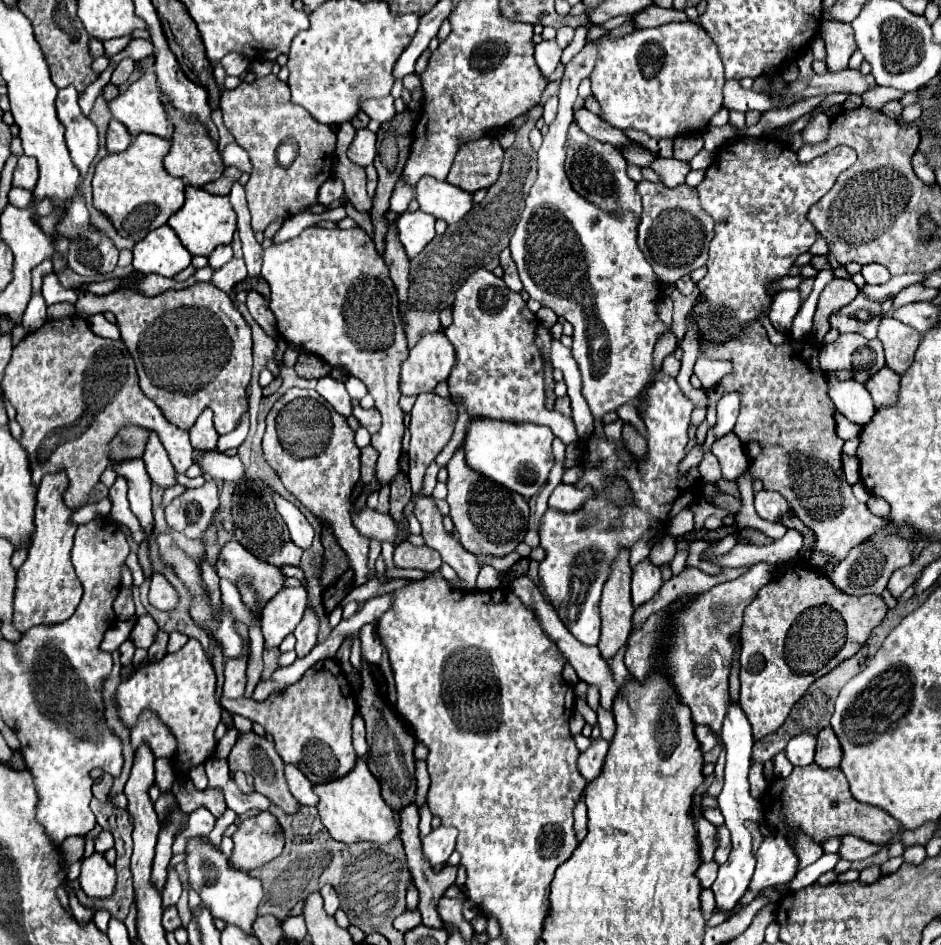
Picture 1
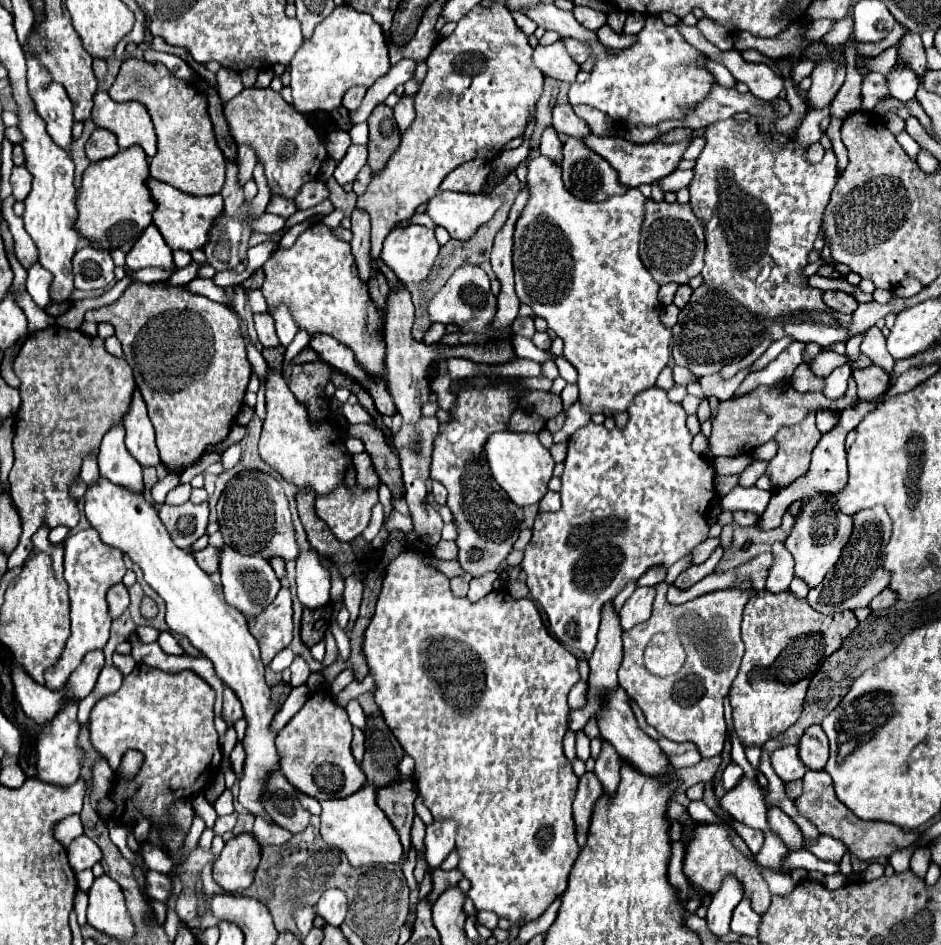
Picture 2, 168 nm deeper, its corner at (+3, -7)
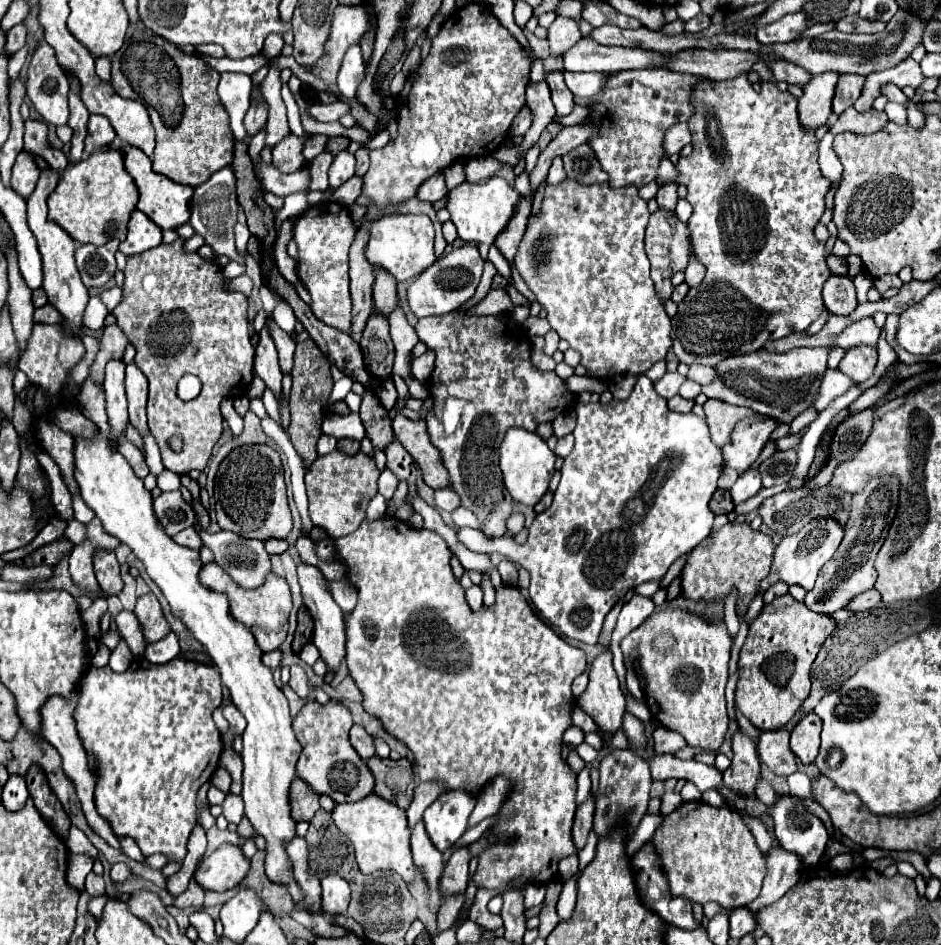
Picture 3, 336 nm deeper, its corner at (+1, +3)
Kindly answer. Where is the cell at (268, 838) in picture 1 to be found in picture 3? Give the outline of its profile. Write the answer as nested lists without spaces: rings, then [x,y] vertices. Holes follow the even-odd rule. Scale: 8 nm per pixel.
[[[221,845],[211,855],[203,857],[193,879],[205,891],[227,891],[239,885],[247,875],[249,859],[237,845]]]

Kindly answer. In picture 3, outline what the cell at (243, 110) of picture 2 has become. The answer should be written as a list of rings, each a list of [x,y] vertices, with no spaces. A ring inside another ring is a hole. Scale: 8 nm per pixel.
[[[287,135],[283,141],[279,141],[273,147],[273,165],[281,171],[281,173],[293,173],[299,171],[305,163],[303,157],[303,143],[305,139],[299,139],[295,135]]]

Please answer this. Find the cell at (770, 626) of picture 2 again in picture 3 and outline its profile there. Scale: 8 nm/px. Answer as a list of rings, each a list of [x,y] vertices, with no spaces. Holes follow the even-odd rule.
[[[783,595],[763,607],[763,613],[751,623],[739,655],[741,675],[735,691],[739,711],[755,729],[781,729],[797,713],[811,689],[811,663],[833,629],[835,623],[829,617],[811,613],[805,603],[795,601],[791,595]]]

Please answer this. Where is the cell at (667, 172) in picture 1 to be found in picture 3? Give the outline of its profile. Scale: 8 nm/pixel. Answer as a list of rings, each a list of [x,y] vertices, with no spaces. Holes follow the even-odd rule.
[[[669,183],[669,185],[663,185],[663,187],[659,187],[659,191],[657,191],[657,203],[659,203],[659,207],[661,209],[665,209],[665,211],[675,211],[675,205],[677,205],[677,185],[673,185],[673,183]]]

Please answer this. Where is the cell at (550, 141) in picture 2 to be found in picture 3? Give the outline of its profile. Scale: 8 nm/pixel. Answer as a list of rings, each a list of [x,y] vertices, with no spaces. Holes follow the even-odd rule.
[[[555,157],[553,165],[551,165],[551,169],[549,169],[549,175],[547,175],[547,183],[549,183],[549,185],[559,185],[559,183],[563,183],[565,179],[567,179],[567,175],[565,175],[565,171],[563,171],[563,161],[561,161],[561,157]]]

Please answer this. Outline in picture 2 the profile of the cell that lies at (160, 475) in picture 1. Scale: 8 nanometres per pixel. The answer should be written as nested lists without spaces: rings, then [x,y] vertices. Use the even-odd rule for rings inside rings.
[[[135,389],[133,407],[129,407],[129,415],[125,415],[125,431],[127,431],[127,449],[129,453],[143,465],[143,467],[157,467],[161,463],[157,443],[155,443],[155,429],[147,417],[145,401],[141,393]]]

